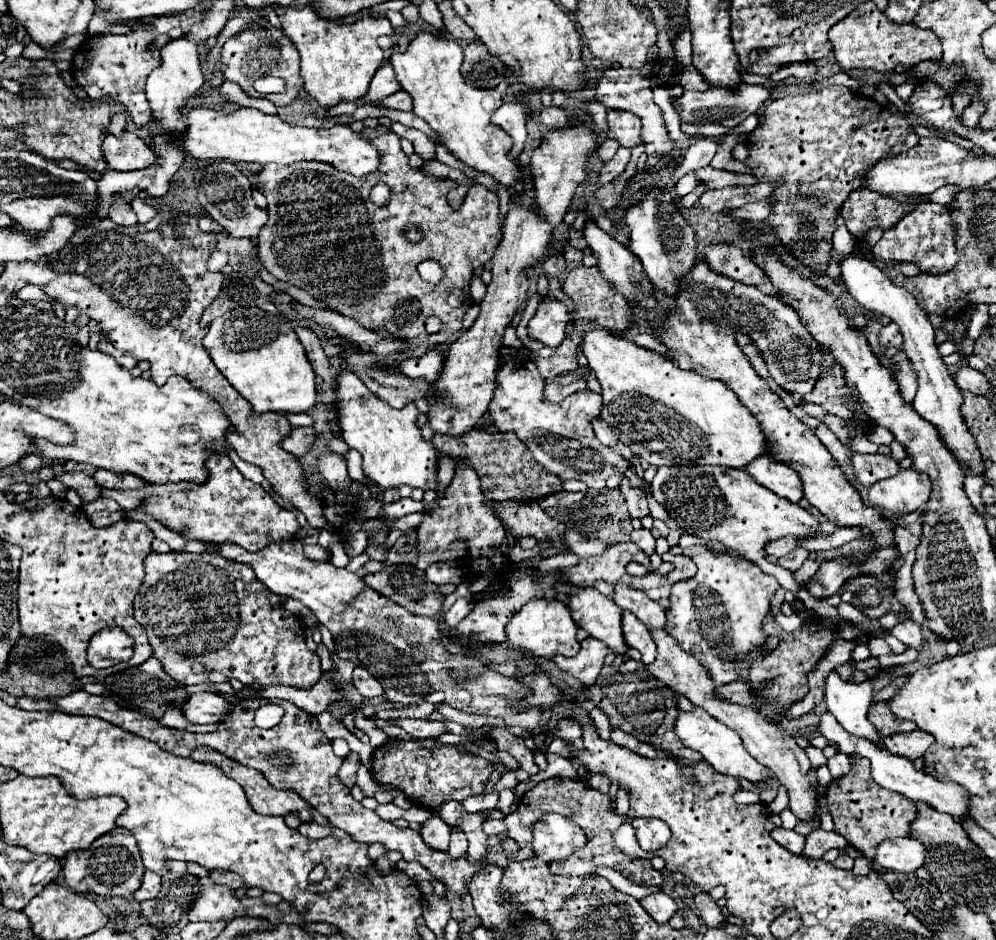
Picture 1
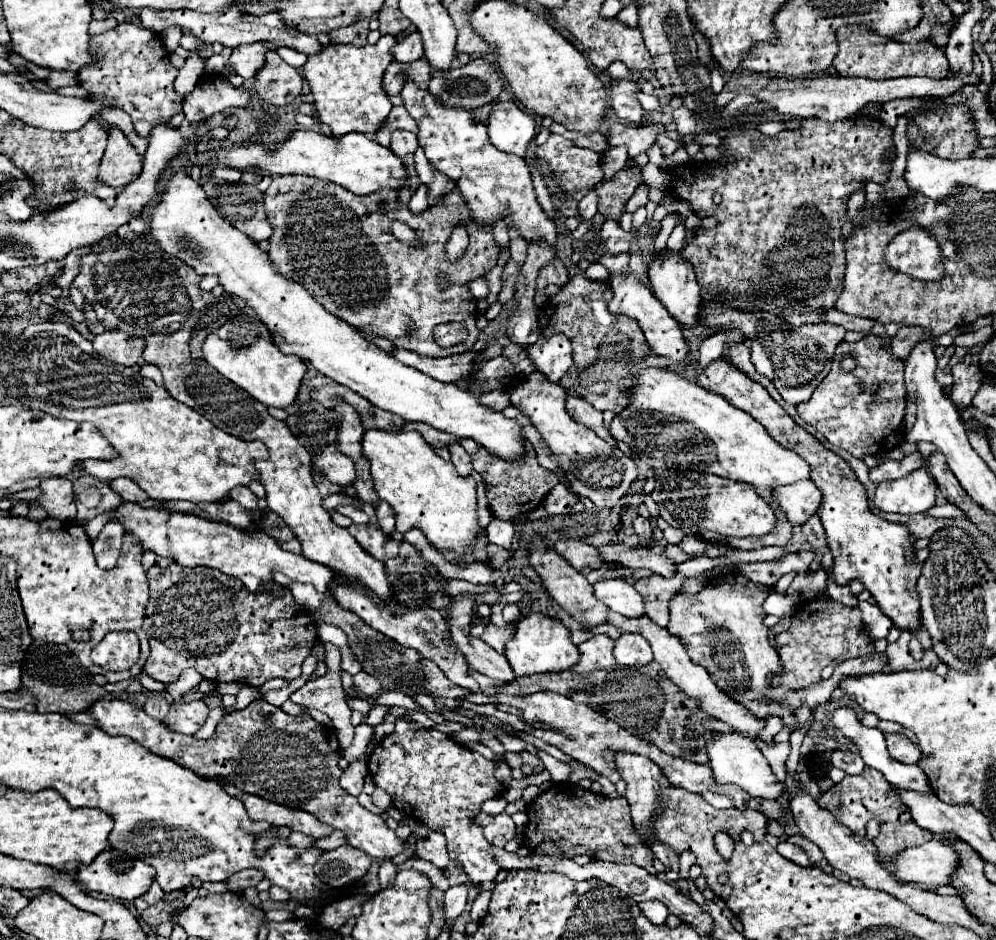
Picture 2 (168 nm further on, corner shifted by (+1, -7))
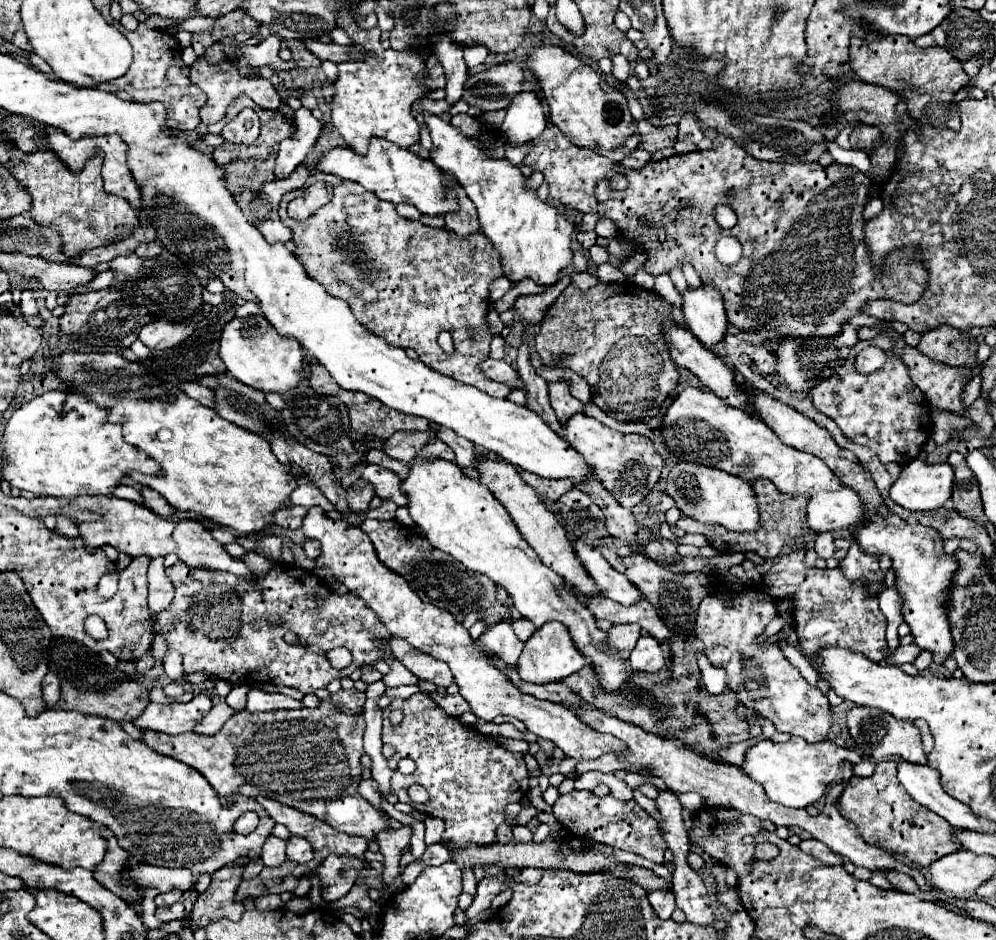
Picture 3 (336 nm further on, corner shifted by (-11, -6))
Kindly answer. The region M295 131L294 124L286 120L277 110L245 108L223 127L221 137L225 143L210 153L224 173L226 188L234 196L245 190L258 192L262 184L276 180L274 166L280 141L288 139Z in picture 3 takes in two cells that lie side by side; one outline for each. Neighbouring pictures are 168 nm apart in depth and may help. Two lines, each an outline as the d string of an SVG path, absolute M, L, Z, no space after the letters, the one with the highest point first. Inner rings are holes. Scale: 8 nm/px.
M245 108L223 127L221 137L230 144L254 143L260 135L260 117L257 110Z
M257 108L257 112L260 117L260 135L254 143L230 144L225 142L221 147L210 152L213 160L224 173L223 180L226 182L226 188L234 196L245 190L258 192L262 188L262 184L276 180L274 166L278 146L280 141L288 139L295 131L294 124L286 120L277 110Z

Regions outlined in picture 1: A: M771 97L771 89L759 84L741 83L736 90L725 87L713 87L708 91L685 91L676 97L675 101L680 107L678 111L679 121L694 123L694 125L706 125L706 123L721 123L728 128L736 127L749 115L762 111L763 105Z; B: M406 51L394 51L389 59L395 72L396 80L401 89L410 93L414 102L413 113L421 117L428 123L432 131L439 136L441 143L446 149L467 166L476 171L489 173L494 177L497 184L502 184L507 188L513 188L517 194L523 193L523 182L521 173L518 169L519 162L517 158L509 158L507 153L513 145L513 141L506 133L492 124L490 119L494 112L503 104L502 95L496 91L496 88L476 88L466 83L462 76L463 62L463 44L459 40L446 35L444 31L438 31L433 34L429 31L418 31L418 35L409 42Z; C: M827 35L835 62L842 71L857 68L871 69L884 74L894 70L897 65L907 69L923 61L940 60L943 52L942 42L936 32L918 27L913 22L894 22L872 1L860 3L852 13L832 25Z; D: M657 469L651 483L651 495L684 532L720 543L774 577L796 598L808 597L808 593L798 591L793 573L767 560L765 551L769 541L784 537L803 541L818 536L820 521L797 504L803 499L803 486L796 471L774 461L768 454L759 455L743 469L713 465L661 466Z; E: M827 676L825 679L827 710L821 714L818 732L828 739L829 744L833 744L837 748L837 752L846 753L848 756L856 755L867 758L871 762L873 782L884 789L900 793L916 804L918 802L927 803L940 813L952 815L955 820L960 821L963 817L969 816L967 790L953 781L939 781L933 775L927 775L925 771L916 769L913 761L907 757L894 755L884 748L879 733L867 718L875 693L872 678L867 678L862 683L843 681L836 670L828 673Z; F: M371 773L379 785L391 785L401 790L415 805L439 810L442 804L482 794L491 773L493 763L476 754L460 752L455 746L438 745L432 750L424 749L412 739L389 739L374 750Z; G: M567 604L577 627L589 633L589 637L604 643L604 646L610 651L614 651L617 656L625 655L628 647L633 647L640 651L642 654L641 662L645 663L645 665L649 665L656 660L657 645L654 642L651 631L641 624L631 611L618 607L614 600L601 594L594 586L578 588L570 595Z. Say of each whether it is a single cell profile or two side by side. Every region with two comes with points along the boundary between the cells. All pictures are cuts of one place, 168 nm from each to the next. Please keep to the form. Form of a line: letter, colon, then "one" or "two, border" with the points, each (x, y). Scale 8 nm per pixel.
A: one
B: one
C: one
D: two, border (743, 470), (759, 484), (796, 504)
E: two, border (827, 709), (851, 734), (864, 736), (881, 743)
F: one
G: two, border (623, 610), (620, 620), (621, 631), (623, 639), (629, 646)

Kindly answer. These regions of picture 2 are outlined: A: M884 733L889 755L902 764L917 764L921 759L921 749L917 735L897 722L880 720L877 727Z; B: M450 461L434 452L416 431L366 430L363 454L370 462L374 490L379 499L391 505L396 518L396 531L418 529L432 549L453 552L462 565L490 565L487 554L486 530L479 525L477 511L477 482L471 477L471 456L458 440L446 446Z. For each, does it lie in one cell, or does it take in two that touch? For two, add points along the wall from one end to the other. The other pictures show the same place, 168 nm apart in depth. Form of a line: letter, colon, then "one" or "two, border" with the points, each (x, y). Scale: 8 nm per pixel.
A: two, border (884, 734), (899, 732), (917, 743)
B: two, border (449, 461), (458, 473), (470, 475)

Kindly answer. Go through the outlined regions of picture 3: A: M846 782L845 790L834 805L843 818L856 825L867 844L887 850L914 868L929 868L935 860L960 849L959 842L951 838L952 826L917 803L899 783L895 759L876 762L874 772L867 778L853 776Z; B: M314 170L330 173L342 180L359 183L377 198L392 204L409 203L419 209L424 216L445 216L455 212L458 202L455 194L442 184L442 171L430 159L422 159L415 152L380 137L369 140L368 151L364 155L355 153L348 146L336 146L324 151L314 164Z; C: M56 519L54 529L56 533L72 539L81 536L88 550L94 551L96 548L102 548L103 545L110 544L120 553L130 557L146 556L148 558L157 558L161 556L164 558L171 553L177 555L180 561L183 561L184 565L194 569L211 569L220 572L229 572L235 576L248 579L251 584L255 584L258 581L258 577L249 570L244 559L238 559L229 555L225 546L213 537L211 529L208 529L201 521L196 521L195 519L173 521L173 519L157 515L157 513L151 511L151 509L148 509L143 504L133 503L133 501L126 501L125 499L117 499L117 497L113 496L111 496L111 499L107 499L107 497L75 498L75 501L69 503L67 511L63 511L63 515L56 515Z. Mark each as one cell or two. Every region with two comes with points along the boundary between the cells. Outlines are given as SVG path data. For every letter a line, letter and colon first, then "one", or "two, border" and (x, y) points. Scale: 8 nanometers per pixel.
A: one
B: one
C: two, border (63, 515), (69, 516), (75, 521), (80, 535)

